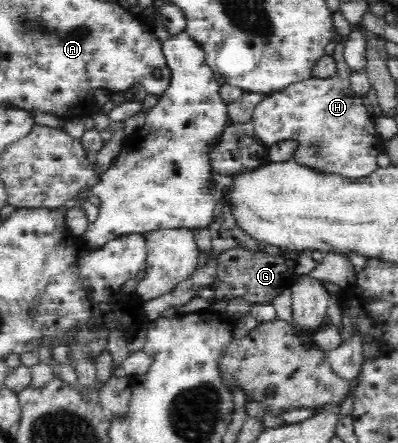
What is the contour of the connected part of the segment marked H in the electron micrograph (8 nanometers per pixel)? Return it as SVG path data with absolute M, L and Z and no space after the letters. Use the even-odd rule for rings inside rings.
M345 58L335 60L337 72L332 78L314 78L294 82L285 90L267 95L253 110L251 123L253 136L266 147L278 142L294 141L298 148L291 158L300 166L306 166L322 174L337 174L343 180L359 180L370 176L378 168L378 154L382 152L382 140L374 131L374 119L366 114L366 106L362 96L353 93L350 85L352 70L347 66Z

